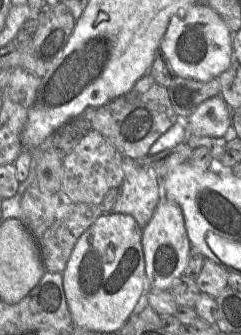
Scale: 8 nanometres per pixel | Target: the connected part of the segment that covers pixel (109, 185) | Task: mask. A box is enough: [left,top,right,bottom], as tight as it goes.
[62,131,124,205]

